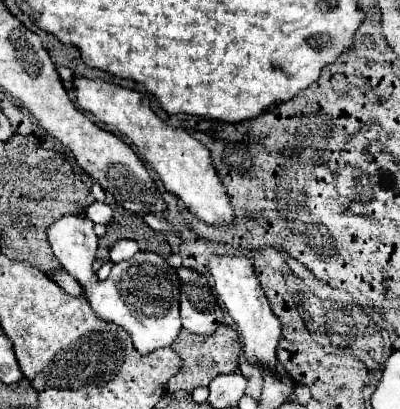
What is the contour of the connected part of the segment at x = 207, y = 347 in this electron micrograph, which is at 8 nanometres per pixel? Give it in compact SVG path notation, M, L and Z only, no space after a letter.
M220 325L212 335L202 337L202 335L194 335L188 333L186 329L182 329L178 333L178 337L172 343L172 349L182 357L184 365L180 369L178 375L174 375L168 383L168 391L176 393L176 391L192 391L196 387L208 387L210 381L222 373L234 373L238 369L238 355L240 355L240 341L238 341L238 333L236 329L232 329L230 325Z

